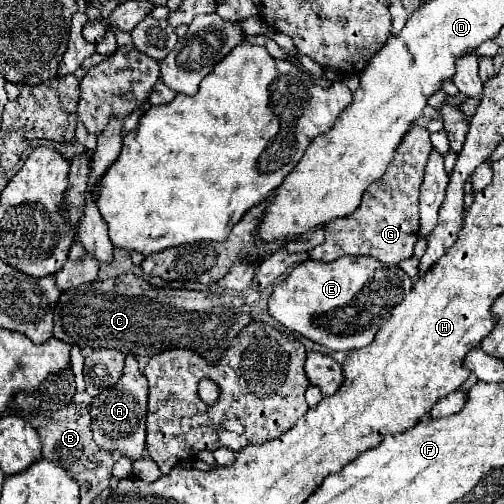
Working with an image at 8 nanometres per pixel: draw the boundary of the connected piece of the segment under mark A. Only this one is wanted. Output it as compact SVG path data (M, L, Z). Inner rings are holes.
M128 355L120 383L116 383L116 387L110 387L108 391L102 391L100 395L94 397L92 433L94 433L96 445L110 453L118 451L120 455L126 455L132 461L140 459L146 449L146 401L148 401L146 379L138 369L138 361L132 355Z

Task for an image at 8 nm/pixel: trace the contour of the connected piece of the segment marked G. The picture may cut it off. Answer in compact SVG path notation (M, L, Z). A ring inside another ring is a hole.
M412 127L400 147L388 171L372 183L364 195L360 207L346 217L338 217L326 227L326 241L310 251L312 259L334 261L342 255L370 255L382 263L398 265L404 259L412 257L416 235L418 235L418 189L422 185L424 167L432 151L430 131L424 127Z

